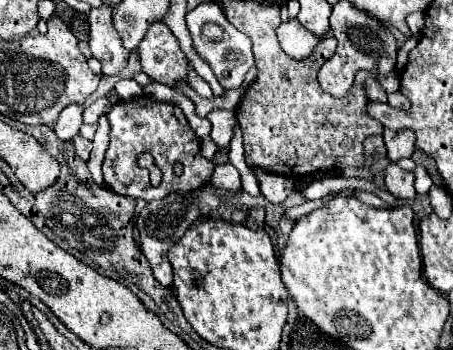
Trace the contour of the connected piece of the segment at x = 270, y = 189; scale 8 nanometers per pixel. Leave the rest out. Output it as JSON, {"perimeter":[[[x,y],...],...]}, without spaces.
{"perimeter":[[[255,169],[255,177],[261,185],[263,197],[267,201],[273,201],[275,205],[283,205],[283,201],[291,193],[291,179],[285,175],[263,171],[263,169]]]}

